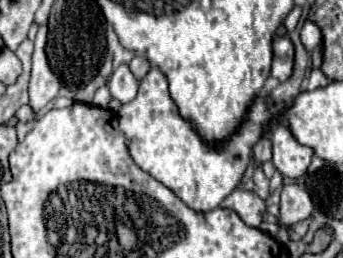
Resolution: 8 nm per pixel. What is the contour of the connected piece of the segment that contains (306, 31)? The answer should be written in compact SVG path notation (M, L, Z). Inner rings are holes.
M309 20L306 21L301 29L300 38L303 46L309 53L312 53L322 41L319 27Z

